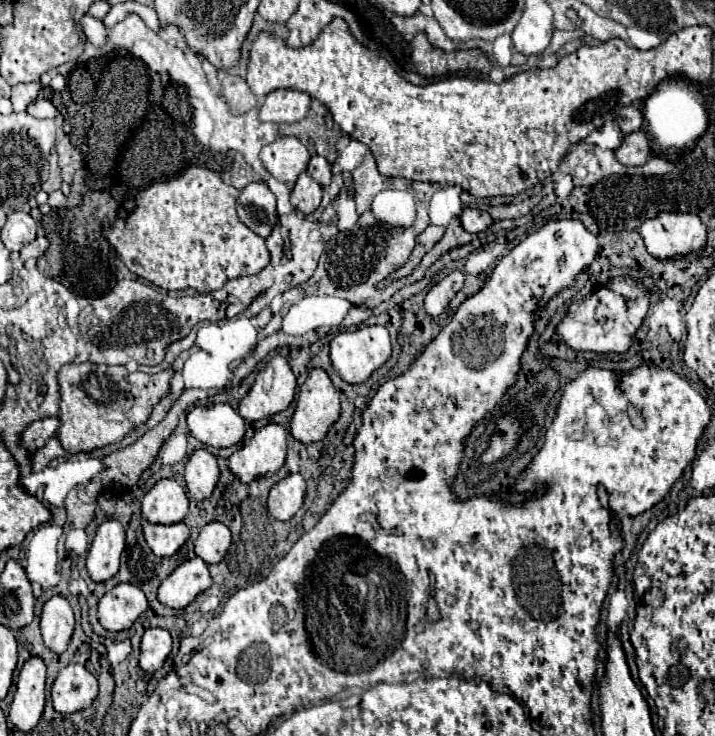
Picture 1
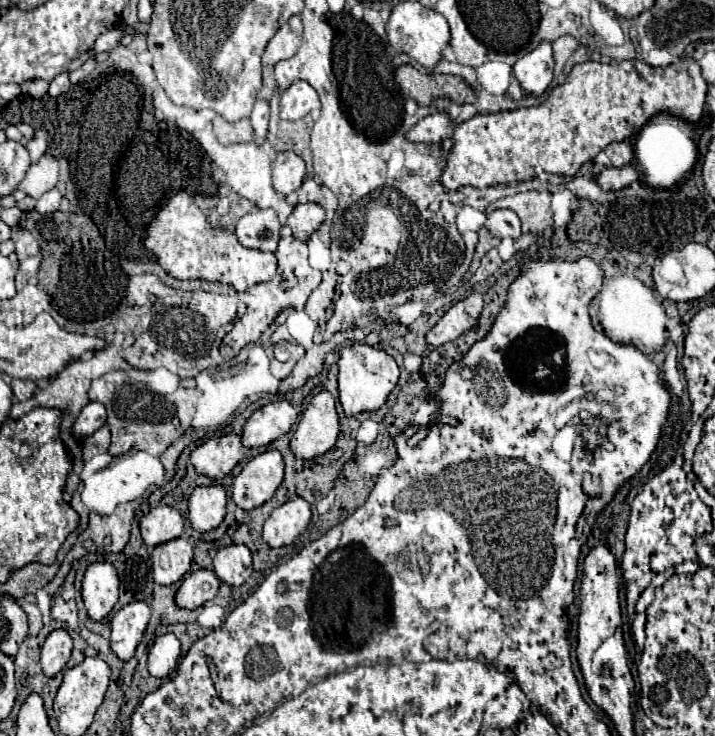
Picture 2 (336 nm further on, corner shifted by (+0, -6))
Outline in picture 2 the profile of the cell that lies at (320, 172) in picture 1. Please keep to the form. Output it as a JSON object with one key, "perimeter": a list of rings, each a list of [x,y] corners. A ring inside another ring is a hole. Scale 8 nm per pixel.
{"perimeter":[[[306,179],[302,183],[302,187],[298,189],[298,203],[308,203],[308,201],[316,201],[320,197],[320,185],[314,183],[314,179]]]}

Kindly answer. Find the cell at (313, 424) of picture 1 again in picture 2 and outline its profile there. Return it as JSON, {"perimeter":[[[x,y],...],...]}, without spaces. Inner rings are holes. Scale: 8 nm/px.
{"perimeter":[[[322,391],[302,413],[302,419],[290,441],[290,451],[296,459],[314,459],[334,447],[338,433],[340,425],[334,397],[328,391]]]}

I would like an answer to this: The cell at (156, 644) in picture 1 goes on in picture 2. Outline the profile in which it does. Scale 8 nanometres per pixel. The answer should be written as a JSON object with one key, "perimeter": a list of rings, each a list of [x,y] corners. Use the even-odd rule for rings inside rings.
{"perimeter":[[[166,633],[160,639],[156,639],[152,651],[148,653],[148,671],[152,677],[168,677],[176,665],[178,665],[178,657],[180,657],[180,641],[174,633]]]}

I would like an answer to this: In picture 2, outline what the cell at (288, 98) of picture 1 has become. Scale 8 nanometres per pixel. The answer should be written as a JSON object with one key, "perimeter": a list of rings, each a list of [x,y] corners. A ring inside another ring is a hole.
{"perimeter":[[[294,81],[284,93],[282,93],[282,107],[280,107],[280,117],[294,121],[302,119],[310,111],[320,109],[318,93],[308,81]]]}

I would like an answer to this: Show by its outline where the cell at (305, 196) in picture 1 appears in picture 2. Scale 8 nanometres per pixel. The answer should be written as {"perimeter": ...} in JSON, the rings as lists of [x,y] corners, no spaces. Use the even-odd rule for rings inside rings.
{"perimeter":[[[304,203],[296,205],[292,215],[288,217],[288,227],[292,229],[294,237],[306,241],[324,221],[324,209],[318,203]]]}

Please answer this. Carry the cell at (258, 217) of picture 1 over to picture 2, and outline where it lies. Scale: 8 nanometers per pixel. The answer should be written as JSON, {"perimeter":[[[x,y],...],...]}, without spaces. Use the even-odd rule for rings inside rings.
{"perimeter":[[[252,209],[238,221],[236,237],[248,249],[276,251],[280,227],[274,209]]]}

